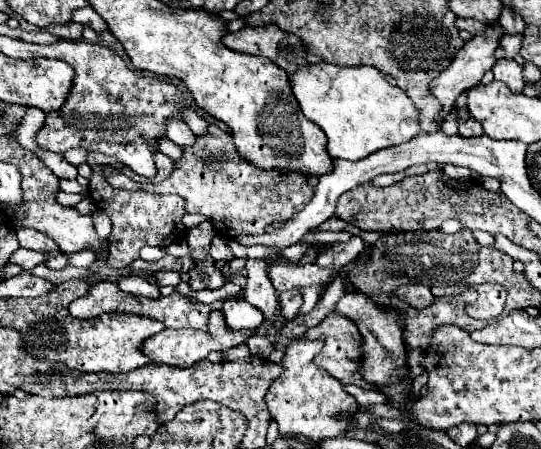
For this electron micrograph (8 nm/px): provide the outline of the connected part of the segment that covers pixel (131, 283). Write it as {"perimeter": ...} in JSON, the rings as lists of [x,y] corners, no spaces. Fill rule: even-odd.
{"perimeter":[[[142,275],[120,277],[118,287],[122,287],[122,291],[126,291],[126,293],[134,293],[134,295],[140,295],[140,297],[150,297],[150,299],[156,299],[160,295],[158,287],[150,285],[146,281],[146,277],[142,277]]]}

